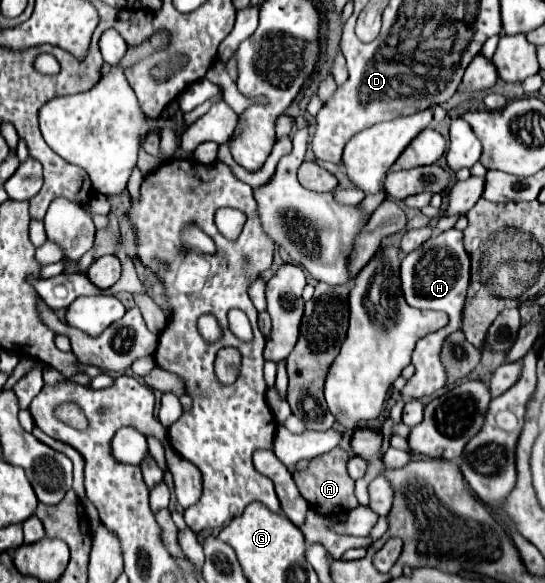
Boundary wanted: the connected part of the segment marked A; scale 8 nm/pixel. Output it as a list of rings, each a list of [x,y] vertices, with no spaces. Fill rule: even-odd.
[[[333,448],[331,452],[313,458],[309,464],[309,470],[293,472],[295,484],[297,484],[299,492],[303,494],[303,498],[311,504],[313,510],[317,510],[323,516],[339,516],[341,512],[349,512],[355,506],[359,506],[355,492],[353,492],[355,480],[351,480],[347,474],[347,466],[345,466],[347,460],[349,460],[349,454],[345,450]]]

